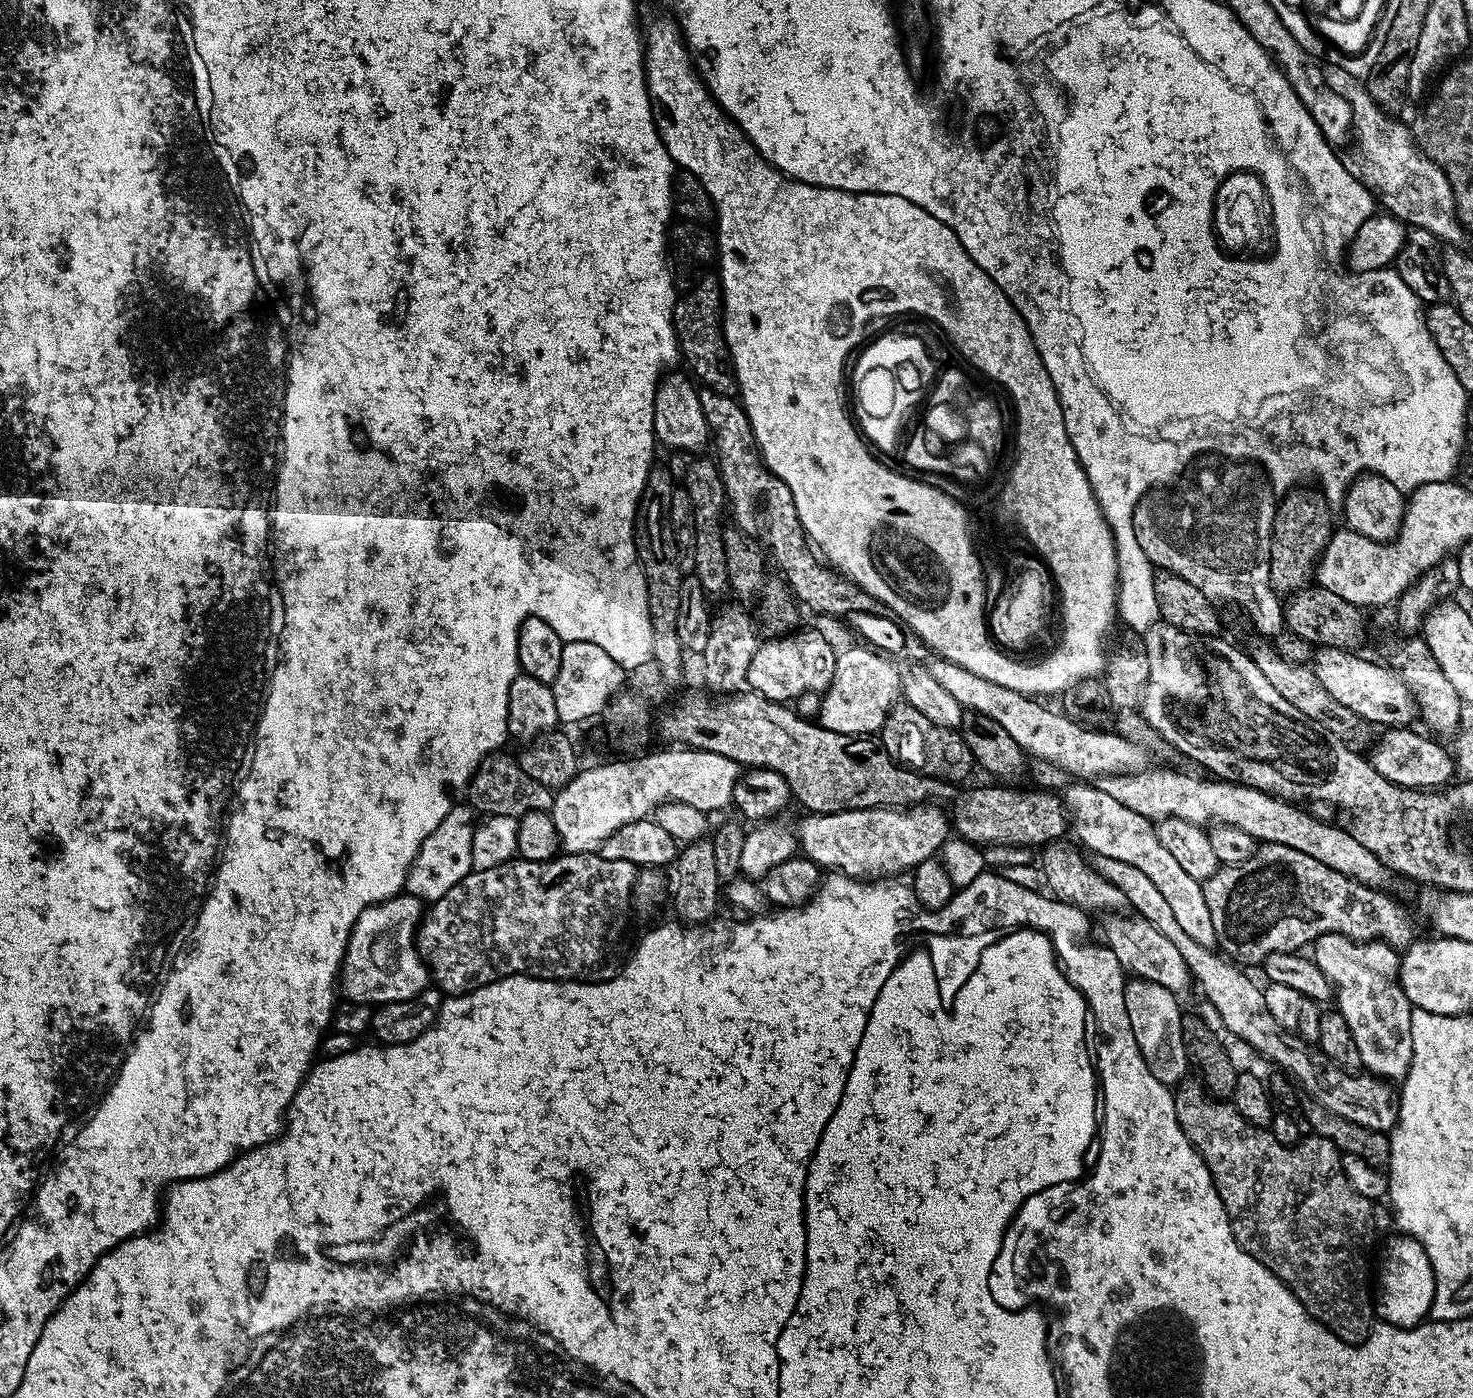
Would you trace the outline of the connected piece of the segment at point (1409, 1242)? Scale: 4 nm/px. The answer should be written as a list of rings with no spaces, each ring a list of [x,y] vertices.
[[[1396,1234],[1380,1256],[1380,1269],[1374,1272],[1375,1315],[1396,1328],[1414,1328],[1429,1319],[1435,1293],[1434,1266],[1430,1266],[1422,1242],[1412,1236]]]

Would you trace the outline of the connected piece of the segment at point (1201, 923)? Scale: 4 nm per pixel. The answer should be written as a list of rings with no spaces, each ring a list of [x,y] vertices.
[[[1088,782],[1070,784],[1063,789],[1062,799],[1070,817],[1071,831],[1076,831],[1077,838],[1096,856],[1118,858],[1118,862],[1127,862],[1137,870],[1142,870],[1142,874],[1146,874],[1146,878],[1150,878],[1150,882],[1158,886],[1162,898],[1166,898],[1178,926],[1182,926],[1182,930],[1186,930],[1186,934],[1190,934],[1194,942],[1212,948],[1216,944],[1216,935],[1214,922],[1210,922],[1210,910],[1206,907],[1204,885],[1201,881],[1190,878],[1190,874],[1186,874],[1186,870],[1178,866],[1174,854],[1169,854],[1166,846],[1158,842],[1153,821],[1130,810],[1130,806],[1122,806],[1122,802],[1110,798],[1110,794],[1106,794],[1098,786],[1092,785],[1091,788],[1088,785],[1091,783]]]

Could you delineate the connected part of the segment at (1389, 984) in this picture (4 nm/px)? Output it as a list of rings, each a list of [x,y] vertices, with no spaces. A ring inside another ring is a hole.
[[[1322,934],[1310,945],[1310,959],[1326,974],[1328,983],[1332,985],[1335,1007],[1350,1026],[1350,1034],[1354,1038],[1354,1046],[1358,1046],[1361,1065],[1371,1075],[1385,1082],[1402,1082],[1408,1077],[1410,1062],[1414,1054],[1414,1038],[1412,1037],[1412,1003],[1406,998],[1398,979],[1400,956],[1397,949],[1390,947],[1382,940],[1358,941],[1349,936]]]

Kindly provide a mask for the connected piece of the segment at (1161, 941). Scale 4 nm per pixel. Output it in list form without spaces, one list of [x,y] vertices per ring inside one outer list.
[[[1111,913],[1103,917],[1103,941],[1111,950],[1125,973],[1137,979],[1148,980],[1152,984],[1164,986],[1175,994],[1182,994],[1188,984],[1191,985],[1191,972],[1185,959],[1178,951],[1178,946],[1170,938],[1166,938],[1160,930],[1155,930],[1145,919],[1135,914]]]

